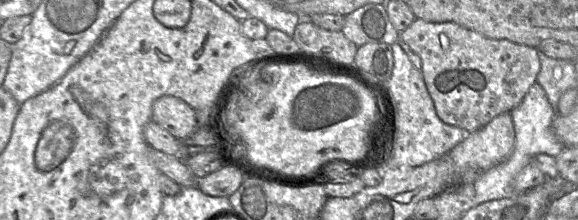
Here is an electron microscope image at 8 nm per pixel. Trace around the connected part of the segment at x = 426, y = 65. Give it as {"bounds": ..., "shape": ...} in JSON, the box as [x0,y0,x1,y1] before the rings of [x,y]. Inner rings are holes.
{"bounds":[400,19,541,133],"shape":[[[417,19],[411,23],[411,25],[400,32],[400,39],[407,44],[411,50],[420,57],[422,68],[421,72],[427,87],[427,90],[433,100],[436,113],[438,117],[446,124],[456,126],[466,133],[475,132],[485,125],[487,125],[493,118],[504,112],[510,112],[517,107],[524,96],[529,91],[530,87],[537,82],[536,78],[540,71],[541,64],[539,59],[539,50],[534,47],[529,47],[523,44],[517,44],[509,40],[498,40],[487,38],[476,31],[464,28],[454,22],[443,22],[443,23],[431,23],[422,19]]]}

